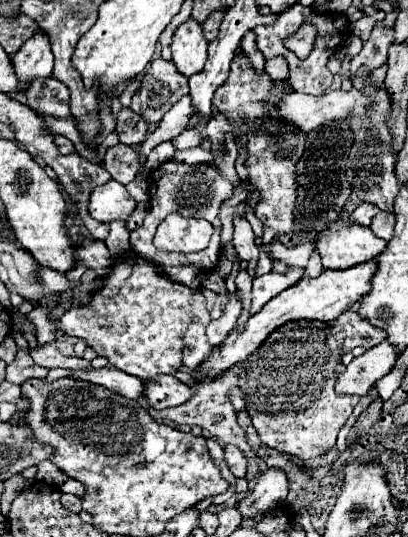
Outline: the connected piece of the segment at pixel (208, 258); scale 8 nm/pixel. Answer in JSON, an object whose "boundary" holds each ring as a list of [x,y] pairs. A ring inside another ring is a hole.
{"boundary":[[[168,161],[162,167],[158,167],[156,171],[150,173],[148,177],[148,195],[150,195],[150,209],[148,215],[144,219],[144,225],[140,229],[134,229],[130,233],[130,245],[132,249],[136,249],[138,253],[142,253],[142,257],[150,259],[150,261],[158,261],[158,265],[162,267],[172,267],[172,265],[196,265],[202,269],[212,269],[220,257],[220,219],[218,219],[218,207],[222,201],[226,201],[232,195],[232,185],[228,179],[216,175],[216,171],[208,171],[212,169],[212,165],[186,165],[186,163],[174,163]],[[172,211],[180,211],[186,217],[200,217],[200,219],[208,219],[214,225],[214,235],[212,235],[212,243],[200,251],[200,253],[182,254],[176,252],[167,252],[156,249],[152,245],[152,237],[156,227],[166,219],[166,215],[170,215]]]}

